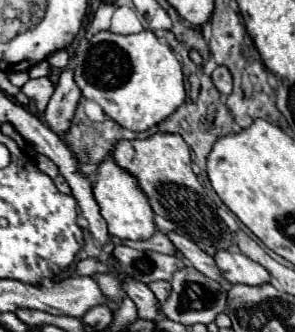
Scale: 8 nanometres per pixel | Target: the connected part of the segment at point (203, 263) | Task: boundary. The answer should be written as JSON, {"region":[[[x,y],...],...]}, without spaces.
{"region":[[[167,231],[165,235],[171,239],[171,243],[177,247],[177,251],[181,251],[181,253],[193,263],[193,267],[195,267],[197,271],[201,271],[201,273],[207,275],[209,279],[215,279],[215,281],[221,281],[221,283],[225,281],[225,279],[221,277],[221,271],[217,269],[213,257],[207,255],[207,253],[203,253],[191,239],[187,239],[187,237],[183,237],[183,235],[177,235],[175,231]]]}

